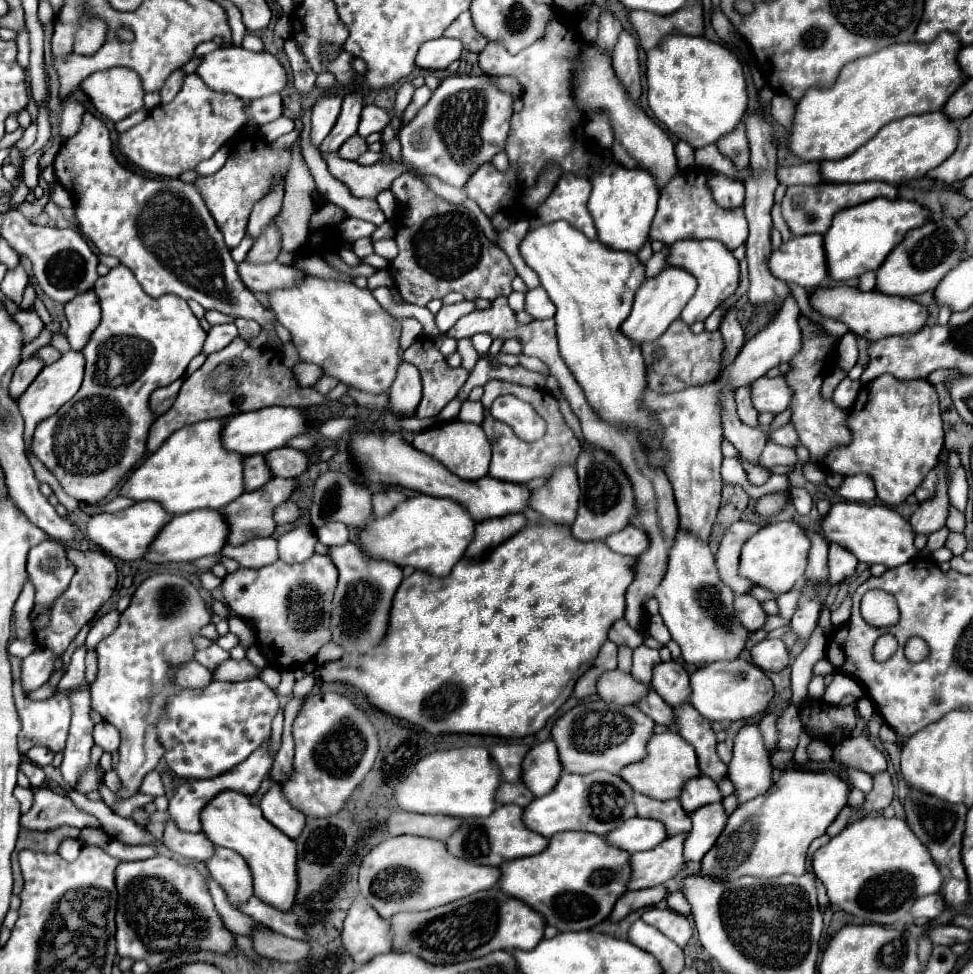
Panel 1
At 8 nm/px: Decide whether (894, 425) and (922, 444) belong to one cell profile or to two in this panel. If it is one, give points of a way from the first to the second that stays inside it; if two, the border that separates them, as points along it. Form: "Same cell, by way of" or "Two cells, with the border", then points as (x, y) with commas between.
Same cell, by way of (911, 430)

